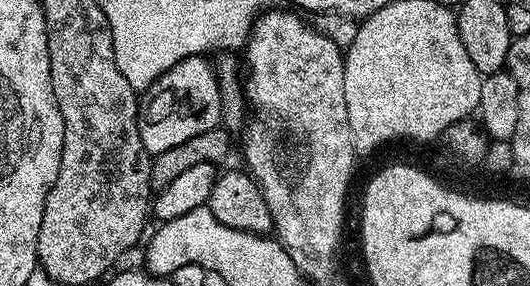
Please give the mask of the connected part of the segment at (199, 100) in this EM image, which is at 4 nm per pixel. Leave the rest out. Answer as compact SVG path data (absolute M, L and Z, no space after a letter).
M202 56L180 60L159 76L139 105L140 140L150 155L168 152L168 148L176 148L176 144L184 144L184 140L192 140L192 136L213 130L222 122L222 87L215 67L206 61Z

